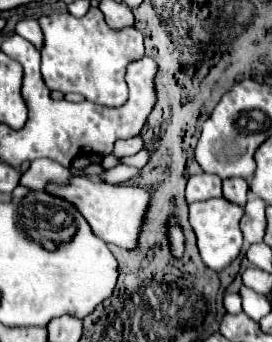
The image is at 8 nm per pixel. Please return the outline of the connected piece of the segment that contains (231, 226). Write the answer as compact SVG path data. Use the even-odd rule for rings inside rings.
M209 199L201 203L191 203L189 205L189 223L197 235L197 247L201 261L211 269L211 271L223 271L231 261L237 259L241 245L243 245L243 235L239 229L239 219L243 215L243 207L229 203L227 199Z

